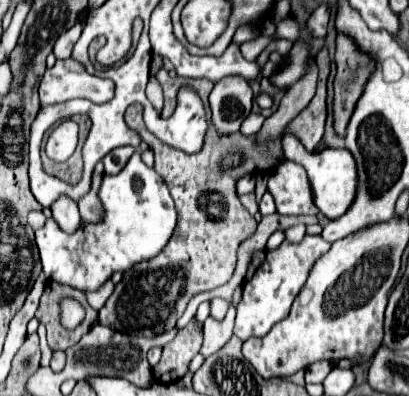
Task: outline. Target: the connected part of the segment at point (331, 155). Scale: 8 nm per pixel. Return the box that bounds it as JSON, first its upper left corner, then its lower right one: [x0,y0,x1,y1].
[284,134,356,220]

